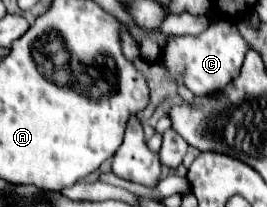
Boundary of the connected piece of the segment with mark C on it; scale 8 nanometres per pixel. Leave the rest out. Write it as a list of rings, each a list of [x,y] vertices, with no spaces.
[[[221,20],[221,22],[211,24],[199,36],[169,38],[167,46],[163,48],[161,60],[165,62],[169,74],[173,74],[175,78],[183,76],[185,86],[195,96],[209,96],[211,92],[225,88],[239,74],[239,68],[249,50],[251,50],[251,46],[243,40],[239,28],[227,20]]]

